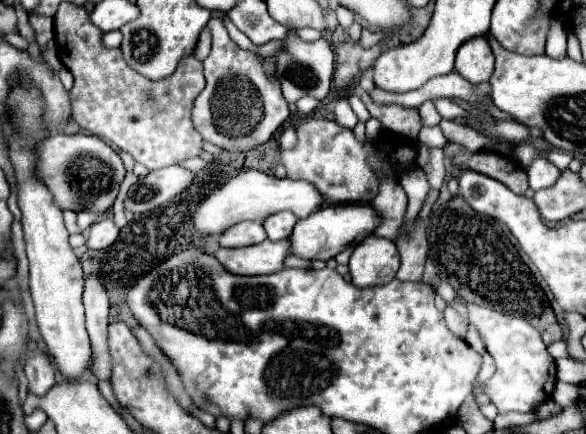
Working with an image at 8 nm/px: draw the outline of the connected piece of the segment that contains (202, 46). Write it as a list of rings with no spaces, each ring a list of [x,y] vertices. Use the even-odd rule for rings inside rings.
[[[205,28],[199,37],[198,45],[196,45],[196,51],[194,51],[194,55],[196,55],[197,59],[200,59],[200,61],[204,61],[206,57],[210,53],[211,49],[211,35],[208,32],[207,28]]]

